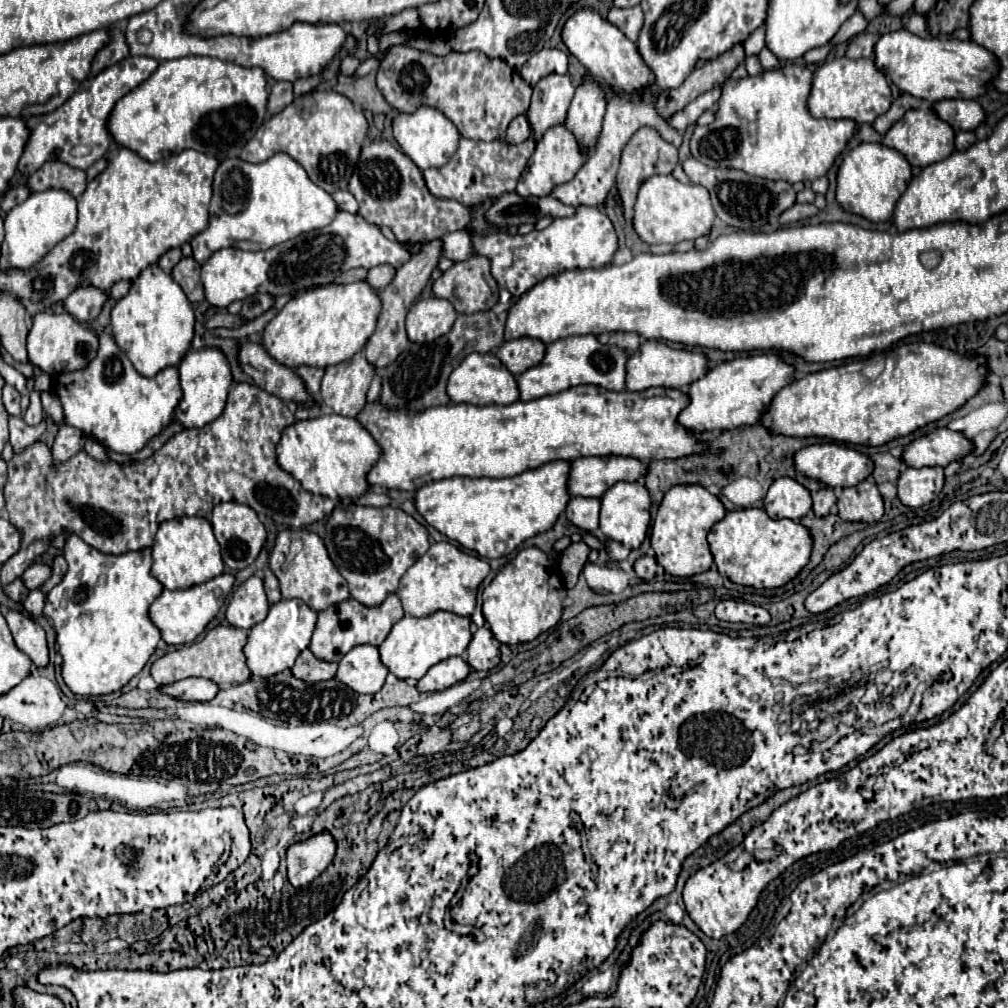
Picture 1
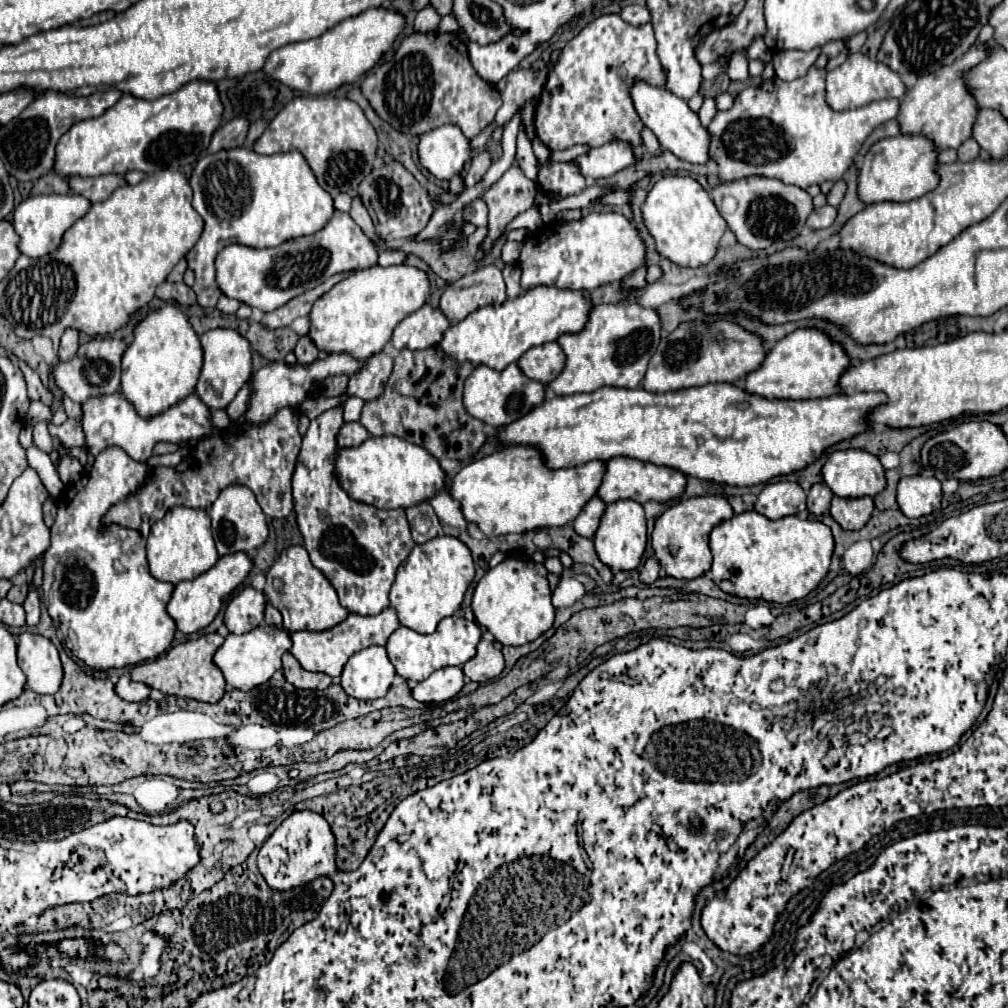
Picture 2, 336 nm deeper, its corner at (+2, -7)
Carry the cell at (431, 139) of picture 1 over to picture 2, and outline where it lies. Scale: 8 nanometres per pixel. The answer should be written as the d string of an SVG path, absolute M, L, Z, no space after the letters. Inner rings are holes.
M439 126L419 140L419 162L439 180L451 180L471 160L469 140L459 126Z

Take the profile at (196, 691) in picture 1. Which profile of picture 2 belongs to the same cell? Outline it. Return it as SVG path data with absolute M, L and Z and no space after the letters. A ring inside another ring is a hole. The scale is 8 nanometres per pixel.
M121 676L119 682L115 684L115 692L119 698L127 700L127 702L143 702L149 698L149 688L141 682L133 682L129 676Z

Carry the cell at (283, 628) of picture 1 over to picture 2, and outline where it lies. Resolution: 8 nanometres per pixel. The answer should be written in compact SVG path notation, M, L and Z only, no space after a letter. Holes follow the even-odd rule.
M261 624L259 628L247 632L247 634L229 634L225 642L217 648L213 662L223 672L229 686L237 690L251 690L259 684L265 684L279 668L281 668L281 656L291 648L291 638L287 630L279 630L275 626Z

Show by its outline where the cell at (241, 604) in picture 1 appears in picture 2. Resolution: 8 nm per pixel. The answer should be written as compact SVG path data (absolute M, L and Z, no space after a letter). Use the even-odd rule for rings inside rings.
M247 586L243 588L225 610L225 626L233 634L245 634L263 624L265 594Z

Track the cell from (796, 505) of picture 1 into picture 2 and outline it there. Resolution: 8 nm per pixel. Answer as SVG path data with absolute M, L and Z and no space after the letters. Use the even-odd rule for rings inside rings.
M769 482L755 502L755 512L777 520L805 510L805 492L795 482Z

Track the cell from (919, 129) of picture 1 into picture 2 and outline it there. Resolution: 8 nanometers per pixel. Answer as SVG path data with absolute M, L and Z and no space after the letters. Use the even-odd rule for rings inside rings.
M977 42L953 64L939 68L939 72L919 78L919 82L911 90L907 90L905 98L901 100L901 110L899 110L899 118L897 118L901 132L903 134L923 134L935 142L937 150L959 148L971 136L971 130L973 130L973 124L977 118L977 110L979 110L979 106L975 104L975 98L967 90L963 76L971 68L975 68L979 62L983 62L991 50L993 50L993 46L989 42Z

